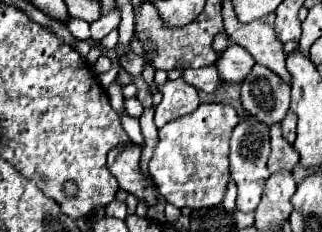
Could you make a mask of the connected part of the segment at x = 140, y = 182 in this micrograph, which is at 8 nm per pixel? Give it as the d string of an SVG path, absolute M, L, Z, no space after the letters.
M128 143L128 147L114 147L108 153L106 165L124 191L134 193L138 199L144 199L148 205L154 205L156 203L154 185L150 179L142 177L138 169L138 159L140 159L140 147L136 143Z

